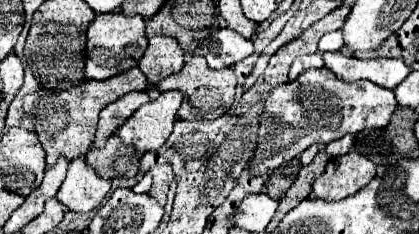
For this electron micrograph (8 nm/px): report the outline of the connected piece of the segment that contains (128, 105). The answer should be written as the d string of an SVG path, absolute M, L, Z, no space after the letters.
M143 90L143 92L129 92L125 96L121 96L119 100L107 104L101 114L99 114L99 124L97 124L97 132L95 132L95 140L93 146L101 148L105 144L105 140L145 102L149 102L151 90Z

